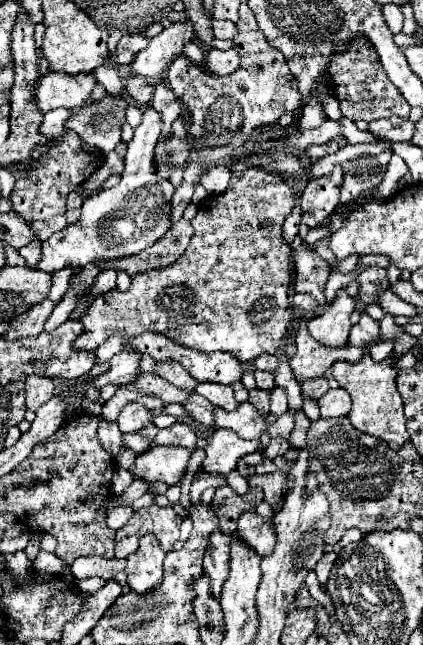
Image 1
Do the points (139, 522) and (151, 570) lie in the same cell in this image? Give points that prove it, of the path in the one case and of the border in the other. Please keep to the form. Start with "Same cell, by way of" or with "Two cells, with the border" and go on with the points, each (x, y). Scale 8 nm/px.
Two cells, with the border (126, 558), (138, 550), (140, 539), (145, 536), (152, 536), (157, 540), (157, 544), (160, 544), (165, 554)

